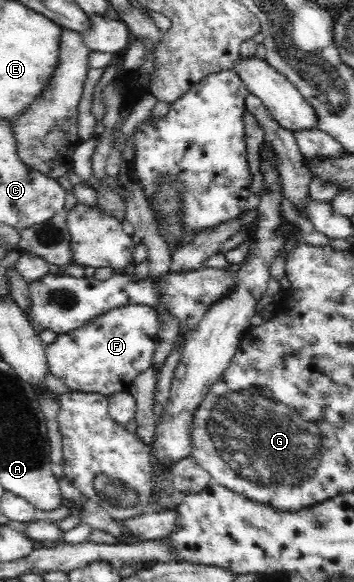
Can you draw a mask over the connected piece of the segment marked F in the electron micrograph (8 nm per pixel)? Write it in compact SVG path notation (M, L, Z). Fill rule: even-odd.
M137 303L131 306L115 307L109 309L97 317L89 319L81 327L67 331L61 335L56 334L54 340L44 346L45 363L48 371L53 376L63 379L69 389L76 392L100 393L101 395L113 395L117 391L126 391L140 372L152 367L153 354L160 342L160 315L154 307L139 306Z

